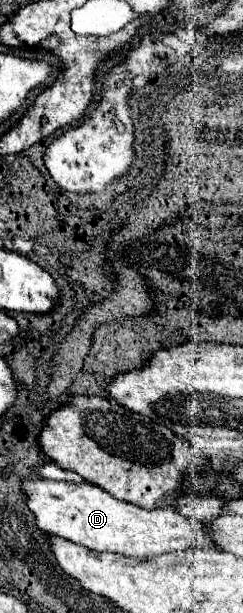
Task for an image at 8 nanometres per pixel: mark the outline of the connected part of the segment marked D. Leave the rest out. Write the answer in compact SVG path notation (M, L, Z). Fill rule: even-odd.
M53 462L35 466L35 474L43 476L37 480L23 480L21 492L27 496L27 506L35 516L35 526L43 532L57 534L65 540L81 544L95 552L117 552L123 556L147 560L163 552L177 552L187 548L213 548L205 524L195 522L193 518L181 516L173 508L155 508L145 510L129 502L115 500L105 490L77 478L75 472L57 468ZM53 478L53 480L47 480ZM73 480L73 482L57 482Z

